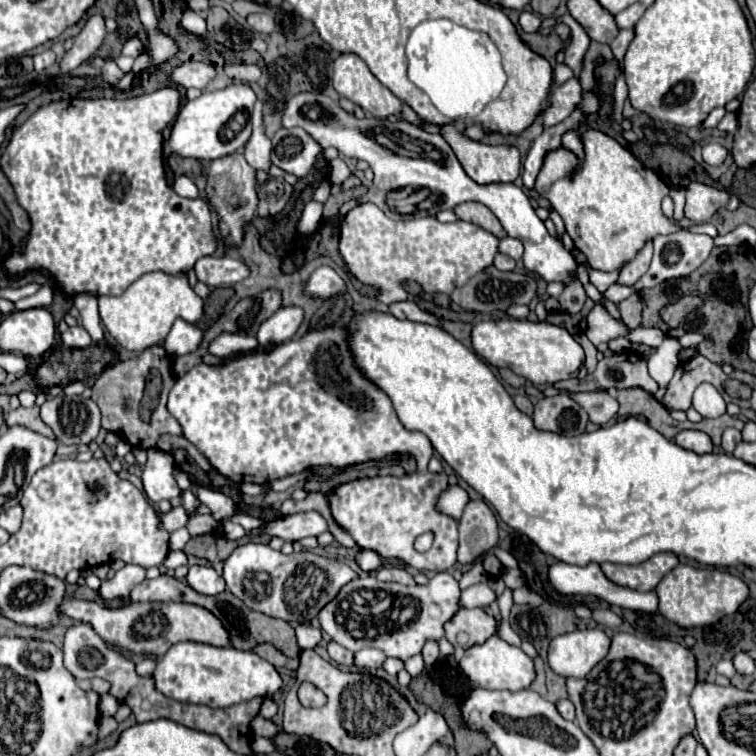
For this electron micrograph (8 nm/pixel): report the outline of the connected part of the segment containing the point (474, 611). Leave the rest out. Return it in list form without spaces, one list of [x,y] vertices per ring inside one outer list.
[[[459,608],[445,624],[445,636],[455,648],[471,648],[483,644],[497,632],[495,618],[483,608]]]

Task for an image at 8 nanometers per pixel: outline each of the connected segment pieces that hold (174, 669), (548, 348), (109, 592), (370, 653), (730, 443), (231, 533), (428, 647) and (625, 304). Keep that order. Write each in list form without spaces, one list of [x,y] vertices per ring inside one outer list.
[[[179,642],[169,648],[169,652],[159,658],[153,680],[155,688],[171,700],[207,704],[211,708],[227,708],[257,696],[267,698],[283,684],[279,672],[261,656],[235,648],[215,648],[199,642]]]
[[[503,318],[499,322],[483,320],[473,326],[471,344],[473,350],[491,366],[495,368],[507,366],[517,376],[523,376],[535,386],[555,384],[571,378],[585,360],[583,348],[573,340],[573,336],[565,328],[549,322],[529,322],[515,318]]]
[[[127,564],[121,570],[117,570],[113,578],[101,580],[97,594],[103,602],[113,600],[113,598],[127,598],[129,592],[143,580],[145,580],[145,570],[139,568],[139,566]]]
[[[363,648],[355,654],[355,666],[361,670],[373,670],[373,668],[381,668],[385,662],[385,654],[377,648]]]
[[[727,428],[727,430],[723,432],[723,444],[721,444],[721,446],[723,446],[723,450],[725,450],[727,454],[731,454],[739,442],[741,442],[741,432],[739,432],[739,430]]]
[[[231,520],[221,522],[219,530],[221,530],[221,534],[223,534],[225,538],[229,538],[229,540],[239,540],[239,538],[243,538],[243,536],[245,536],[245,530],[243,530],[239,524],[231,522]]]
[[[427,642],[423,646],[421,656],[425,660],[425,666],[433,666],[437,662],[437,658],[439,658],[439,646],[437,646],[437,642]]]
[[[631,296],[619,304],[621,318],[627,326],[641,326],[641,298]]]

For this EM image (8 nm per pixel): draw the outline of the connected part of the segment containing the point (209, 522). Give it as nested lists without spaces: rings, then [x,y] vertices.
[[[205,514],[205,516],[193,516],[193,518],[189,520],[189,524],[187,524],[187,530],[189,530],[191,536],[199,536],[199,534],[215,532],[217,526],[219,526],[219,524],[217,524],[209,514]]]

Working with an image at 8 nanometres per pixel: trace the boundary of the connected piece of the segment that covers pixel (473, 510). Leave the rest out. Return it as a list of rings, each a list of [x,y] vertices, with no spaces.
[[[471,500],[459,520],[459,564],[471,564],[497,542],[499,528],[493,510],[483,500]]]

